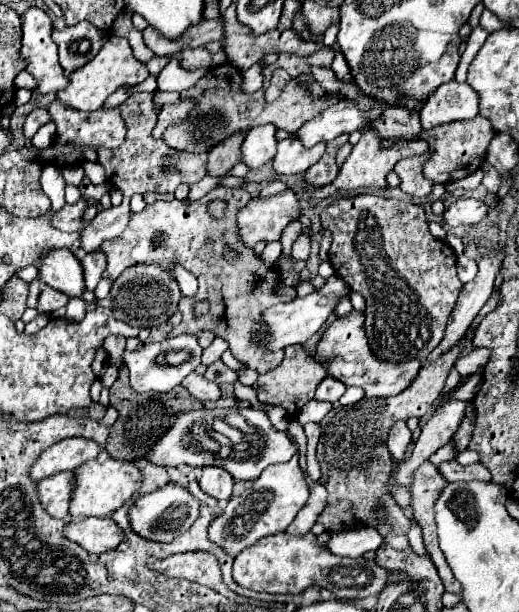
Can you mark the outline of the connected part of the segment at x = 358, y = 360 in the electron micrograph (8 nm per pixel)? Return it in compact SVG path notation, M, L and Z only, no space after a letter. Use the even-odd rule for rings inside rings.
M353 311L347 317L337 317L331 327L323 333L323 339L317 345L315 357L323 361L329 367L329 375L335 379L343 381L345 385L357 385L365 391L365 397L391 397L399 395L409 387L409 383L417 377L421 363L419 361L407 361L401 365L391 365L391 363L381 363L373 357L367 345L367 337L363 331L363 313Z

